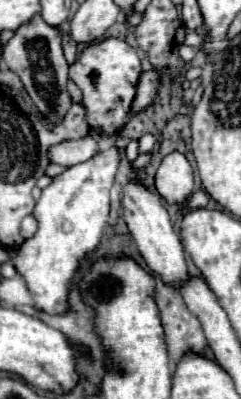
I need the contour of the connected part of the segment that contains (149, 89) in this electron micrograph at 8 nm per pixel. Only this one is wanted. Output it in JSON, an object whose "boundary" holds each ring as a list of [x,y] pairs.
{"boundary":[[[154,69],[142,71],[140,81],[136,85],[136,101],[132,101],[132,115],[138,115],[144,109],[148,109],[154,103],[154,99],[158,97],[160,87],[162,87],[160,73],[156,73]]]}

